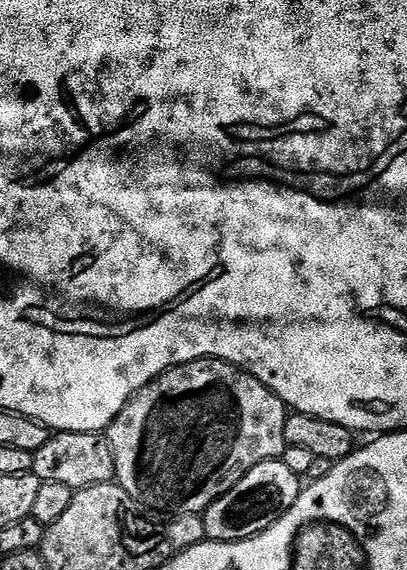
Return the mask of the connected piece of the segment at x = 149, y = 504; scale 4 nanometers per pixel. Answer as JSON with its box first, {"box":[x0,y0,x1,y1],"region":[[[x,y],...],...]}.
{"box":[106,357,289,514],"region":[[[203,357],[176,365],[139,389],[108,426],[106,436],[114,455],[115,480],[153,514],[203,513],[219,497],[226,495],[246,471],[263,461],[283,458],[289,412],[288,406],[270,391],[270,387],[258,383],[254,375],[230,363]]]}

